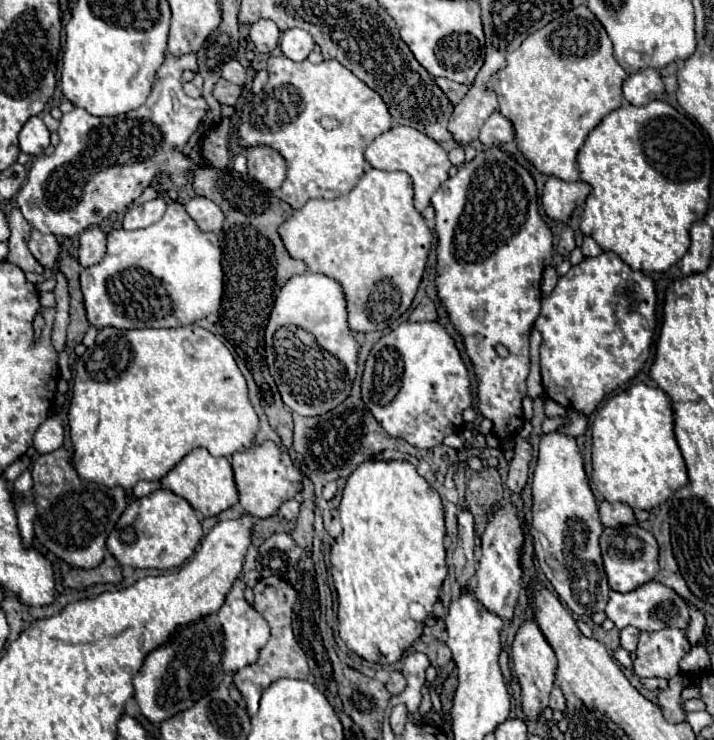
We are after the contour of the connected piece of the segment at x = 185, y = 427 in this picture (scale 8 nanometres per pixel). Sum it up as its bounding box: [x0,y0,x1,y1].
[69,325,259,491]

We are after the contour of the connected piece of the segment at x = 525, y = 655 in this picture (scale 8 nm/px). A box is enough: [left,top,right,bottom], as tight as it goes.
[511,619,555,721]

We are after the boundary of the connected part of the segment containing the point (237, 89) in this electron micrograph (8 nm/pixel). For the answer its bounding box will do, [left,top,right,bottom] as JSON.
[213,79,243,107]

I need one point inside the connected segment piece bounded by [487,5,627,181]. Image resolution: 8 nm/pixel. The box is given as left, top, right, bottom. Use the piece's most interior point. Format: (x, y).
(560, 82)

